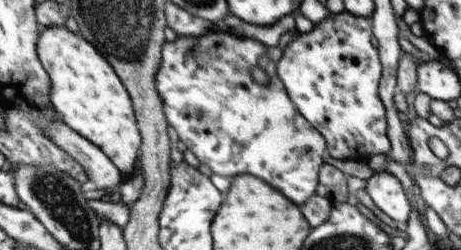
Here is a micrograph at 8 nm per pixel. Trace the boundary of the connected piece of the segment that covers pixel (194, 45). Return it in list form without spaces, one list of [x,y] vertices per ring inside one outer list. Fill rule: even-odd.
[[[213,29],[207,35],[204,34],[203,36],[178,35],[175,41],[166,41],[163,45],[162,63],[156,74],[156,89],[163,101],[163,110],[166,116],[166,121],[169,126],[175,128],[181,142],[184,142],[187,148],[199,159],[200,164],[208,166],[213,174],[226,176],[230,179],[233,176],[247,173],[253,174],[253,176],[261,176],[261,180],[265,180],[267,184],[271,184],[273,188],[277,188],[277,190],[279,190],[281,194],[285,194],[289,200],[293,200],[295,204],[301,204],[301,202],[307,202],[307,200],[313,196],[313,192],[316,192],[319,182],[318,176],[320,168],[327,155],[326,140],[306,118],[301,116],[301,113],[289,98],[285,85],[278,77],[276,66],[277,63],[268,57],[266,45],[254,38],[236,36],[230,32],[219,31],[216,29]],[[253,67],[261,67],[263,70],[267,71],[267,74],[270,76],[269,86],[259,86],[259,84],[253,80]]]

